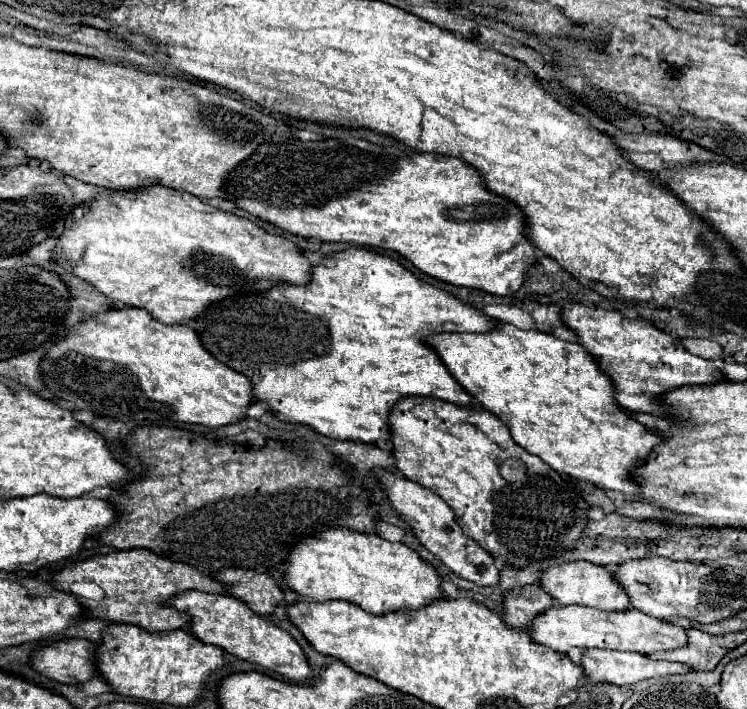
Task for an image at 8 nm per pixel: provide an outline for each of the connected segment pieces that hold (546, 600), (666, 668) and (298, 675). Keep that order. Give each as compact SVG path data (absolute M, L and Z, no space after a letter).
M538 584L522 586L506 592L502 620L506 620L506 624L510 624L512 628L524 630L528 624L532 624L536 616L544 614L544 610L552 606L554 606L552 596L548 596L544 588L540 588Z
M584 650L582 668L592 682L610 682L616 686L636 684L646 678L688 674L692 668L668 660L652 660L648 654L618 650Z
M190 590L184 594L178 594L172 598L170 606L188 612L192 618L190 632L198 636L198 640L204 640L206 644L218 646L226 650L228 654L234 654L246 662L260 664L264 668L270 668L278 672L284 678L290 678L294 682L304 682L312 678L310 662L300 648L300 644L282 628L272 624L268 618L256 614L250 610L250 606L234 596L222 596L222 594L206 594L200 590Z

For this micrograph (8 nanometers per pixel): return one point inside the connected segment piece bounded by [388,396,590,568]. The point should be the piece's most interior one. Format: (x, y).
(515, 506)

